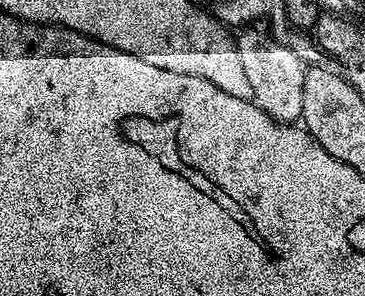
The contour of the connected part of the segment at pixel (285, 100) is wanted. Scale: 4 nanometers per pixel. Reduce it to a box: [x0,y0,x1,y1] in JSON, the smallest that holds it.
[235,26,306,124]

